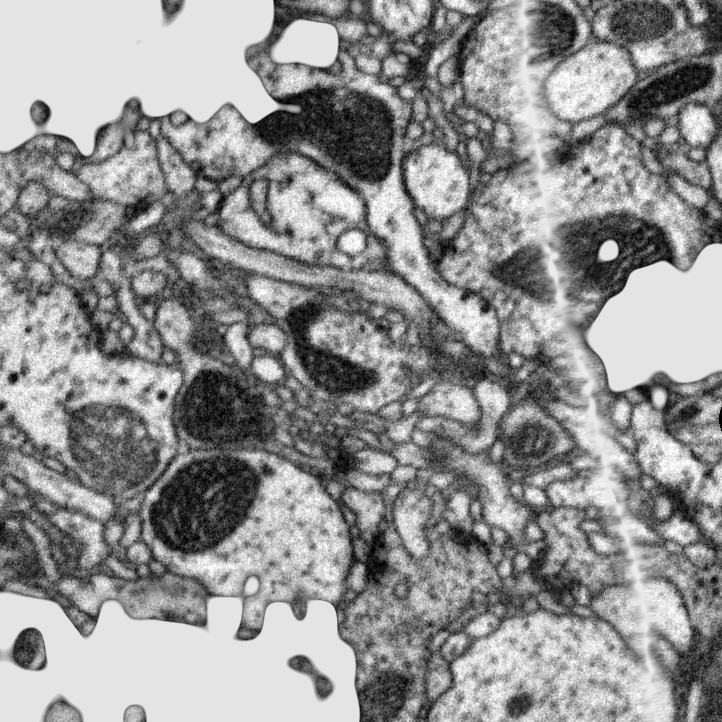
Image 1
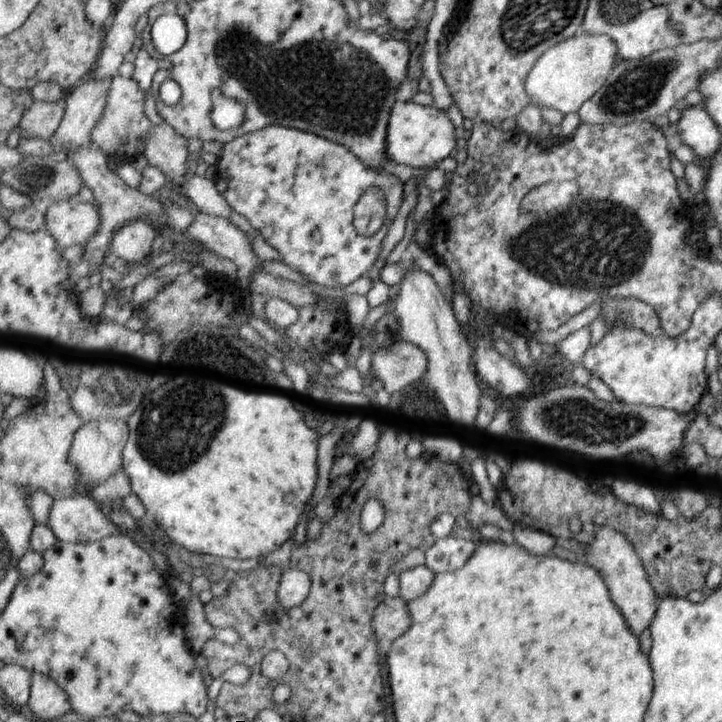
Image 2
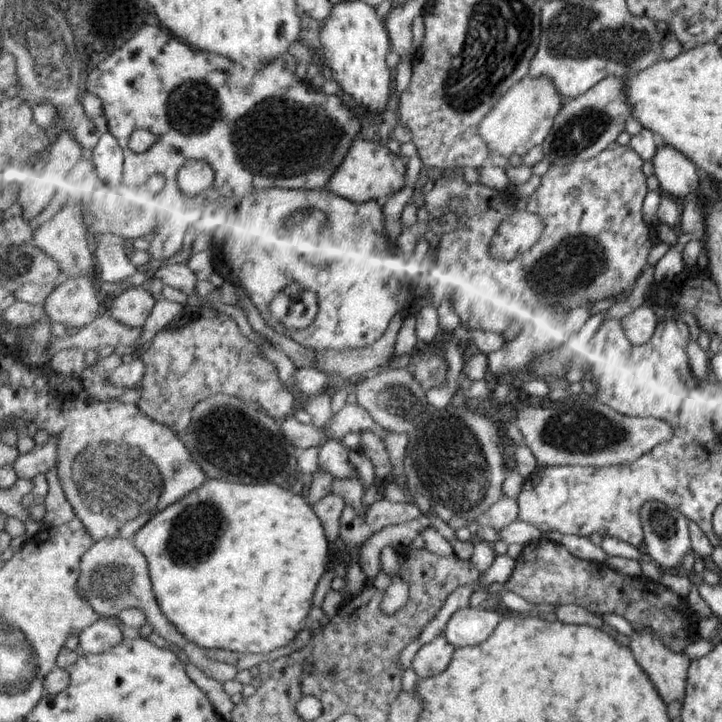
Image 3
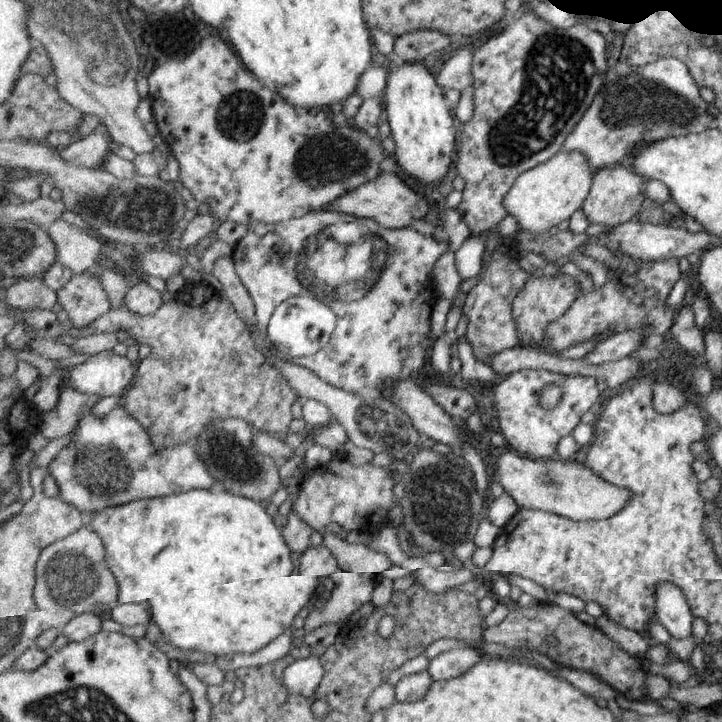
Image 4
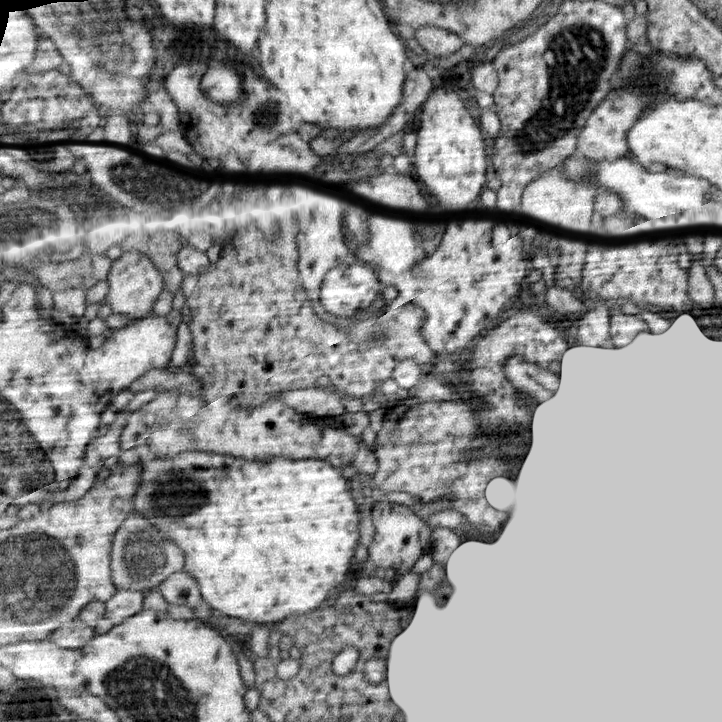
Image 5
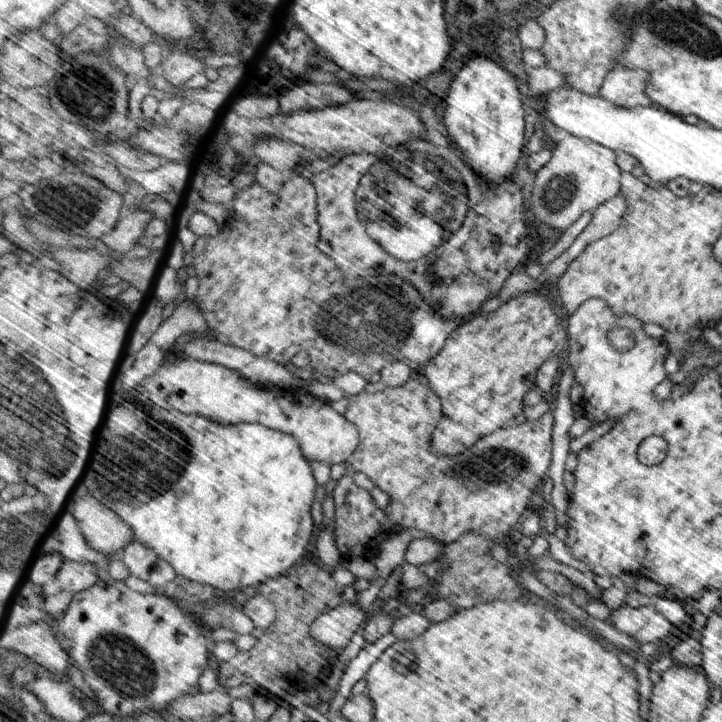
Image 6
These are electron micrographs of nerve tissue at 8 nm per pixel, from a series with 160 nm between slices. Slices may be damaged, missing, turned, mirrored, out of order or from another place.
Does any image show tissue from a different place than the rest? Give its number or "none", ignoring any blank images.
none

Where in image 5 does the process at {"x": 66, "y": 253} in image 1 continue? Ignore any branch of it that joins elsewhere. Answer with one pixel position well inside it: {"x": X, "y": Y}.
{"x": 134, "y": 286}

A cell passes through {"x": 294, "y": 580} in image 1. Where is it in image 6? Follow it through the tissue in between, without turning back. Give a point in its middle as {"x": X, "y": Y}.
{"x": 227, "y": 505}

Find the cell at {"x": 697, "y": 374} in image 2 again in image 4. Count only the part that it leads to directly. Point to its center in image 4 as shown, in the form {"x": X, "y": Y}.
{"x": 658, "y": 541}

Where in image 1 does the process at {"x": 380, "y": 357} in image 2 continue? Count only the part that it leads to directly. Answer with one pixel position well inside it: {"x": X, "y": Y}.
{"x": 451, "y": 400}

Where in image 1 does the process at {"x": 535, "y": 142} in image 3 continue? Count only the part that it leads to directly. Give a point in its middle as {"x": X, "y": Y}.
{"x": 593, "y": 80}

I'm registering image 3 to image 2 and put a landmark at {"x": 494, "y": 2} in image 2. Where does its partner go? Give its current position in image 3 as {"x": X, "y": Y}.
{"x": 446, "y": 46}

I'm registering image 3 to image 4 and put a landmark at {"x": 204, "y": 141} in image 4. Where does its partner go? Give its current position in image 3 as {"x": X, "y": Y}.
{"x": 158, "y": 131}

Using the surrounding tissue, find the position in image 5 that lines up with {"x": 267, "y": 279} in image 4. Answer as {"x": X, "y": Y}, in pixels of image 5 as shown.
{"x": 313, "y": 243}

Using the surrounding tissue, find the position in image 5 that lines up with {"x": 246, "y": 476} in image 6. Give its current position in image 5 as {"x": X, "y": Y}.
{"x": 278, "y": 505}

